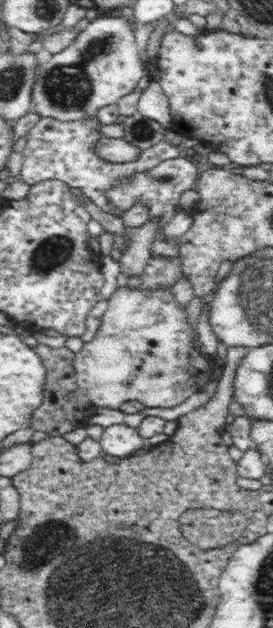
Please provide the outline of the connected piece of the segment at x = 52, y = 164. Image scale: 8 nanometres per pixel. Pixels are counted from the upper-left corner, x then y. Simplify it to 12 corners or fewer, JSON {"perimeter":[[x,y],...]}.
{"perimeter":[[40,118],[26,134],[19,178],[63,181],[111,215],[104,196],[179,157],[160,140],[142,160],[111,163],[94,144],[101,122]]}

